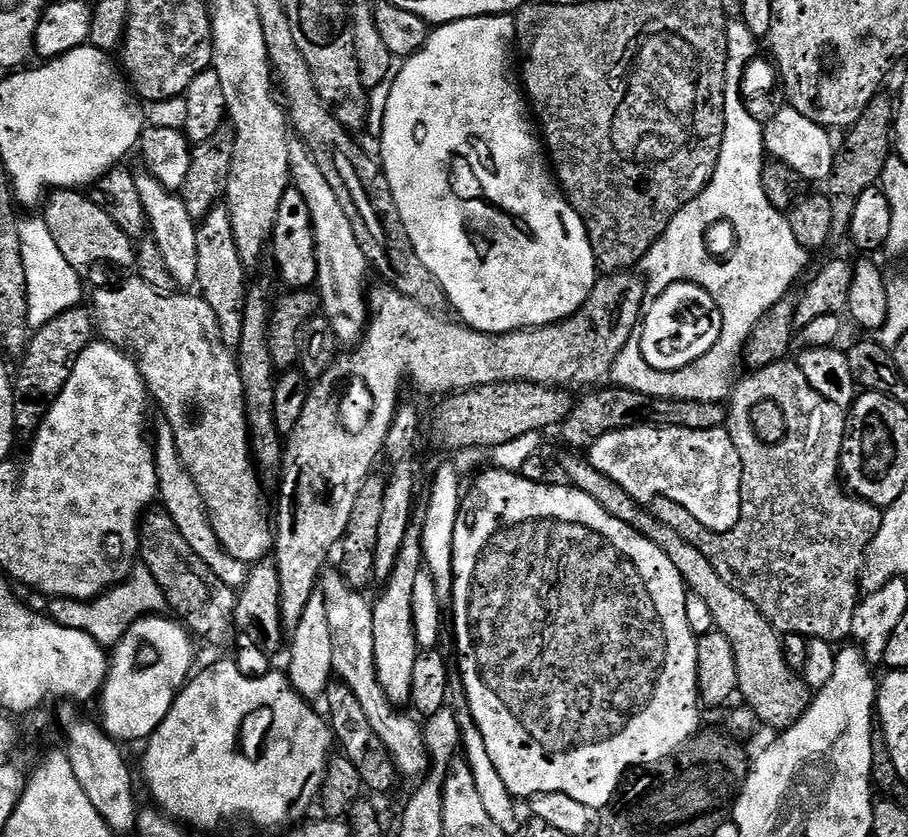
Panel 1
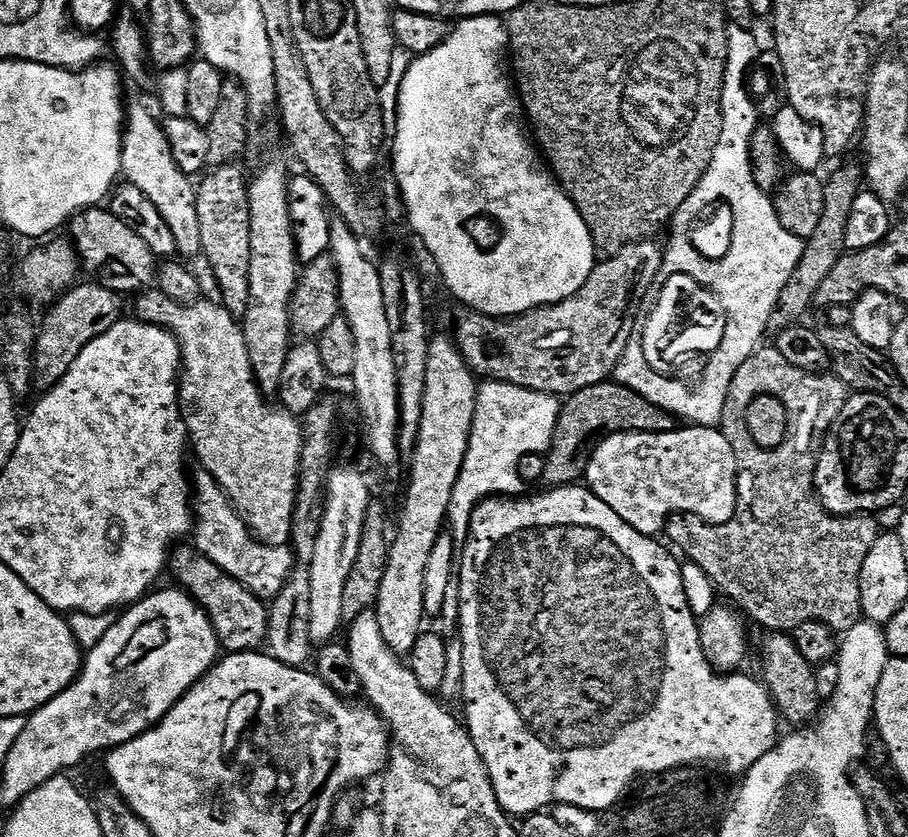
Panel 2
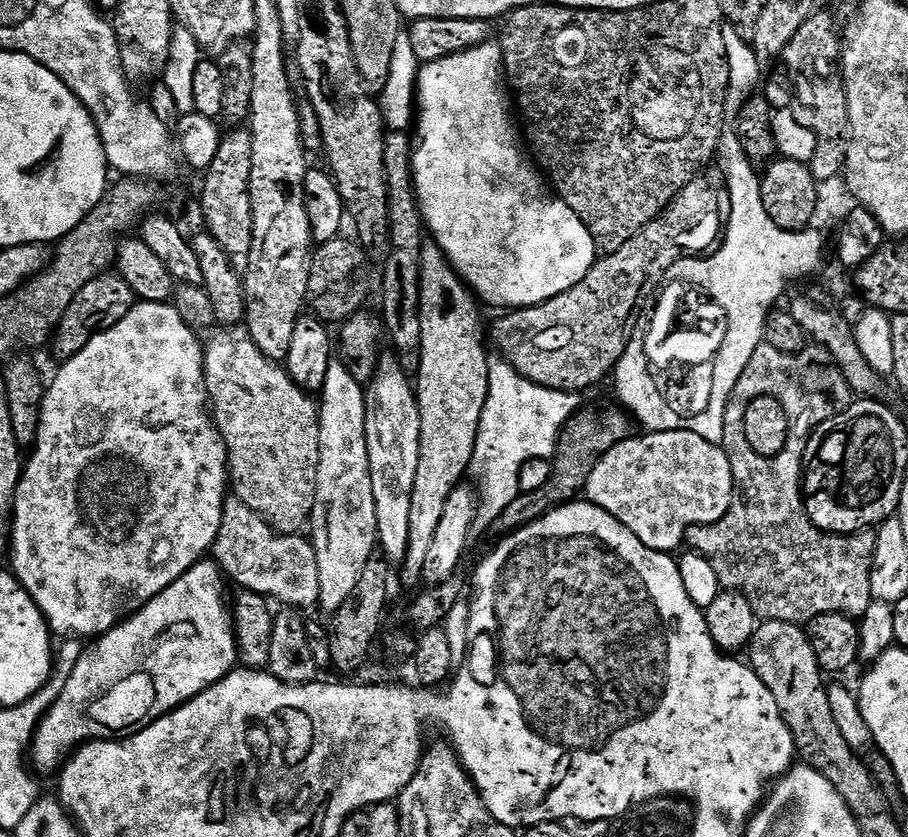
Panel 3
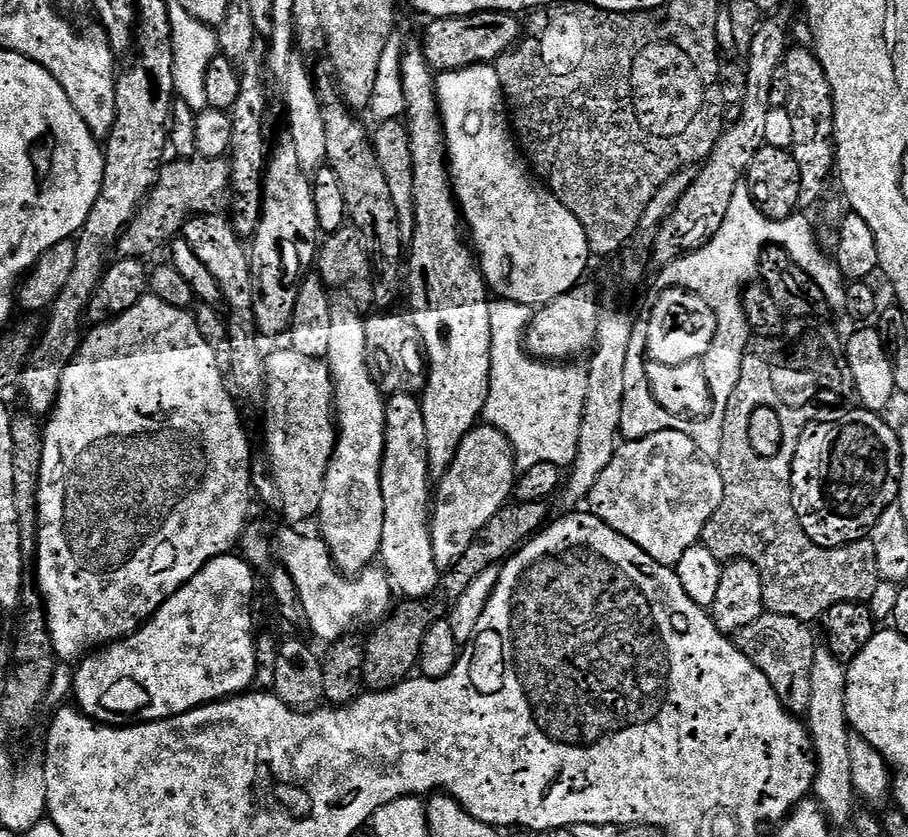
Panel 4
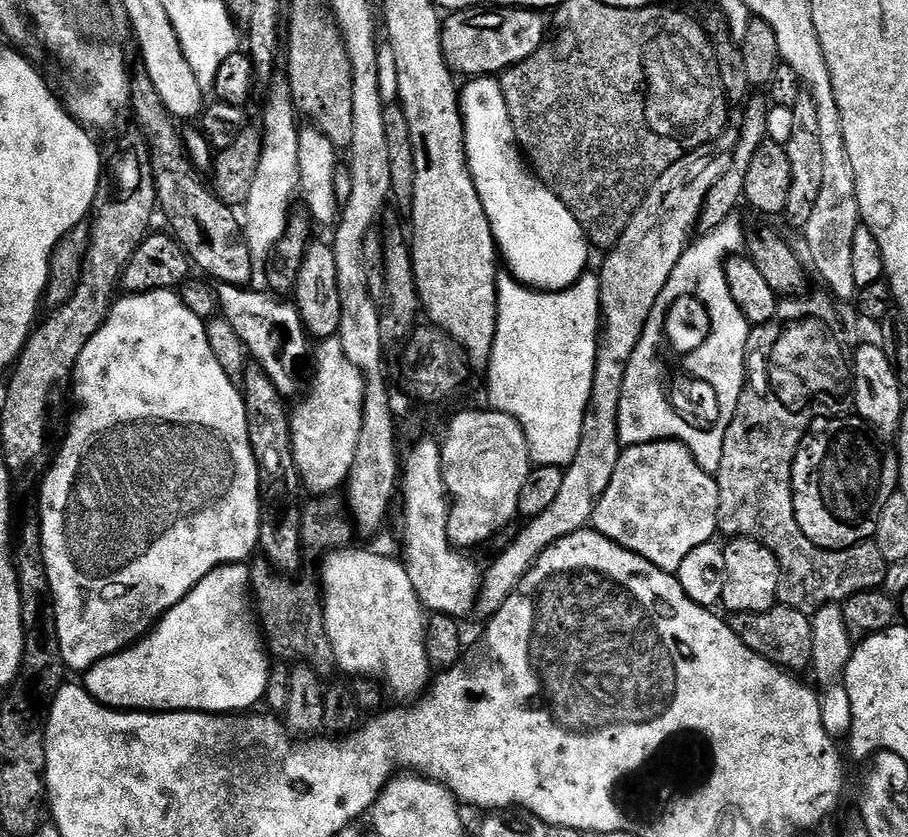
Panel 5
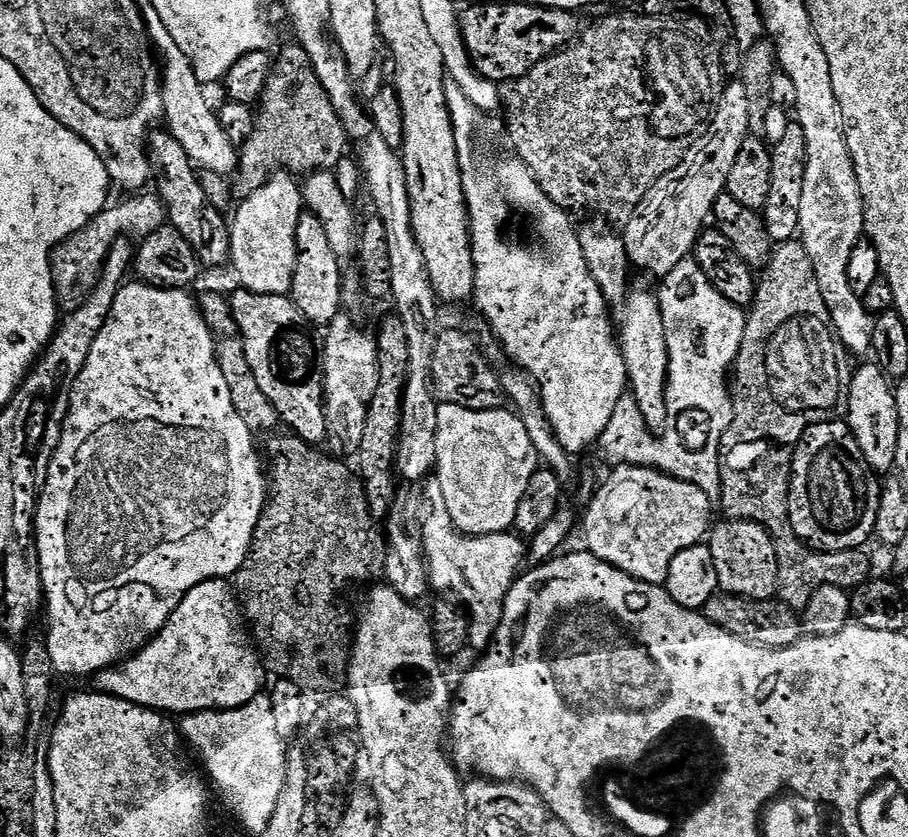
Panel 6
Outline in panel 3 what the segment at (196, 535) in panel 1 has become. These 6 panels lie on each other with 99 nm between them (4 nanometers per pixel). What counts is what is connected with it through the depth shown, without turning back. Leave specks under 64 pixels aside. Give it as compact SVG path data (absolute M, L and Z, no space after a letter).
M235 496L225 499L222 526L212 556L221 571L243 591L276 598L280 601L277 603L300 610L314 608L319 603L318 560L313 543L300 534L288 536L275 532L256 511Z

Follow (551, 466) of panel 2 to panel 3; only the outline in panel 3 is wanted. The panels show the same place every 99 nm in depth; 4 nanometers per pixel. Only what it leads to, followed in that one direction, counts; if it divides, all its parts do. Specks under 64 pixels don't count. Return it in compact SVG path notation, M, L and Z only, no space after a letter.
M619 407L608 408L604 413L586 412L580 410L575 416L565 422L564 428L560 431L560 437L557 438L556 452L551 456L552 477L549 478L546 486L538 486L538 490L521 492L514 498L504 513L492 524L493 533L507 534L517 532L518 529L532 524L538 518L542 518L548 512L560 508L563 504L573 503L576 496L585 491L588 486L588 479L592 473L592 465L613 448L615 444L621 444L629 439L634 432L634 421L627 412Z

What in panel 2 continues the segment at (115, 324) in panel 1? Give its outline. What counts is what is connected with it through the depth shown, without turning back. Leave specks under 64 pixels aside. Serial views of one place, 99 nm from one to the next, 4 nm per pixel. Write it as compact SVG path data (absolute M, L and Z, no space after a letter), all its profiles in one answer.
M147 290L140 292L135 300L135 319L168 329L180 347L180 413L184 415L191 451L196 451L200 459L199 467L217 480L257 540L270 547L287 545L292 539L292 515L298 507L304 429L297 417L269 402L257 386L250 356L246 354L246 338L241 321L230 315L223 304L211 304L208 298L201 299L199 304L179 304L158 290Z

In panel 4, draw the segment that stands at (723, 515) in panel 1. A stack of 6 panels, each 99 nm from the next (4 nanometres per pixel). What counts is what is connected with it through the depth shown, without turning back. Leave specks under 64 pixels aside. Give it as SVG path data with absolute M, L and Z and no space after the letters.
M661 430L641 440L621 443L613 460L602 470L586 499L589 509L618 534L624 535L655 562L675 566L691 547L698 544L703 528L724 498L722 474L711 459L705 458L696 442L678 430Z

